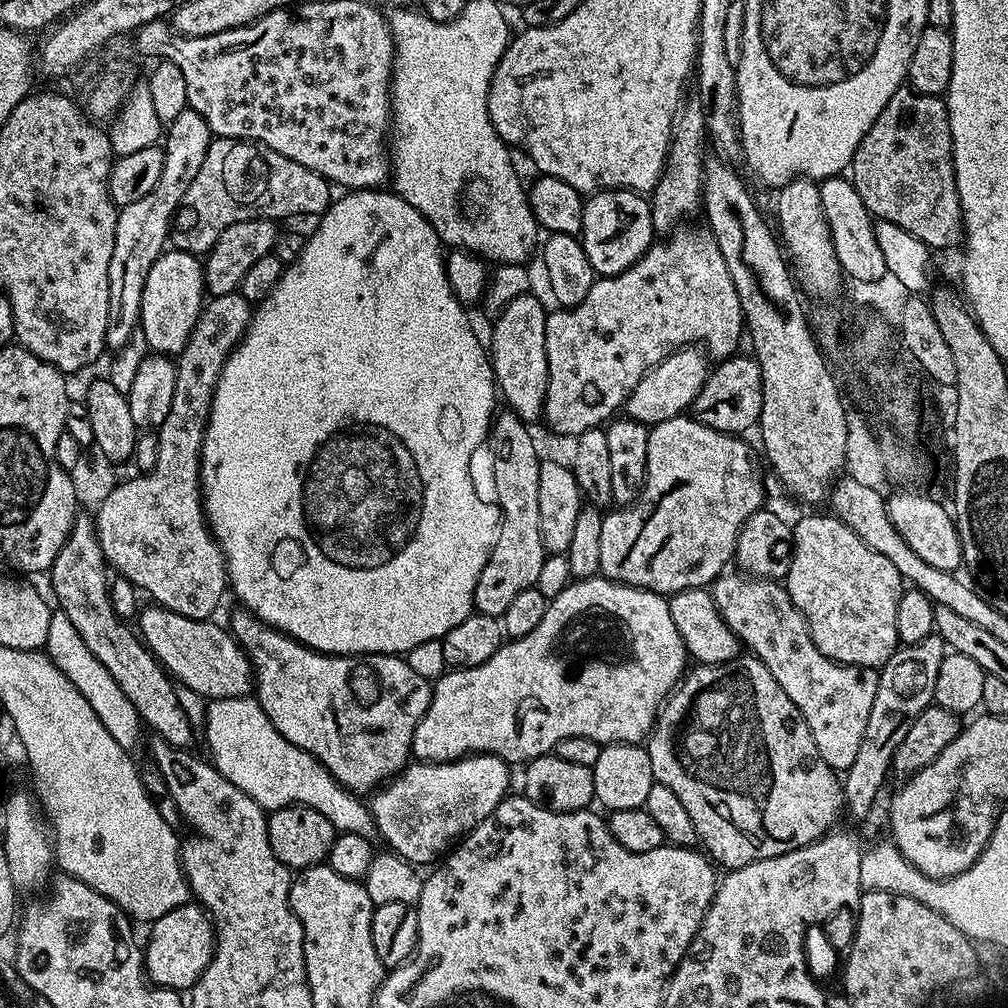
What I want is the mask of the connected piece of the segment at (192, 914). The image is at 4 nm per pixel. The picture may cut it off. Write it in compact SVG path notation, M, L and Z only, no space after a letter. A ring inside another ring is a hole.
M189 902L163 914L147 930L148 945L145 943L142 948L147 979L157 988L191 990L206 970L216 949L216 930L212 926L212 917L199 903Z

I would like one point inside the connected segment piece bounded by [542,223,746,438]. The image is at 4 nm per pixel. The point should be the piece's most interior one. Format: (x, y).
(679, 294)

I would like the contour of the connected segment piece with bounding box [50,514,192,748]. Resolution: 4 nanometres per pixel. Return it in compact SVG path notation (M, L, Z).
M77 515L76 520L72 523L70 534L66 538L66 542L62 546L62 550L58 550L58 558L54 558L50 569L50 577L52 576L52 592L56 595L59 611L64 612L66 617L70 618L70 622L74 624L75 630L82 636L83 642L90 648L90 651L102 666L110 672L110 675L118 686L122 688L122 692L126 698L133 703L134 710L140 715L141 721L145 725L148 724L156 731L155 735L159 739L165 740L167 744L173 744L176 748L188 748L192 740L192 724L188 721L188 716L184 713L184 708L180 705L180 696L176 693L177 685L171 676L165 672L163 666L156 661L156 657L149 652L148 647L144 645L144 641L140 639L135 631L132 632L125 621L118 618L118 614L114 614L114 606L110 602L110 569L102 554L102 546L98 542L98 534L96 533L96 525L91 515Z

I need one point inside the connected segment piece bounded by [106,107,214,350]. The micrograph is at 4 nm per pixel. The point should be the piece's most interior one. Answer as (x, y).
(143, 229)

